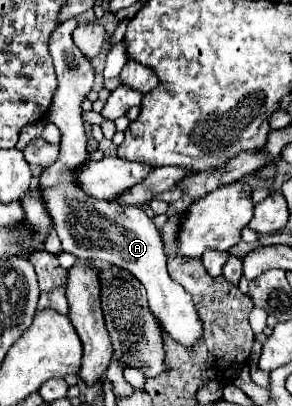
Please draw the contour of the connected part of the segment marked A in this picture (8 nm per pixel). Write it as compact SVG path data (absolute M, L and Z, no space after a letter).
M69 19L61 23L49 39L49 53L55 63L59 87L55 91L47 119L55 123L61 131L61 149L57 161L45 167L37 177L39 189L43 191L41 195L45 209L61 239L63 251L75 255L79 261L101 259L133 273L147 289L149 309L163 323L167 333L171 333L171 337L183 345L195 345L195 341L201 337L201 321L195 313L191 295L167 273L167 255L163 251L163 243L157 227L153 225L153 219L147 217L147 213L139 207L123 207L119 201L113 199L95 199L87 195L77 183L77 171L89 161L81 103L93 87L95 69L91 61L79 51L79 47L73 45L71 33L75 31L75 27L77 19Z

